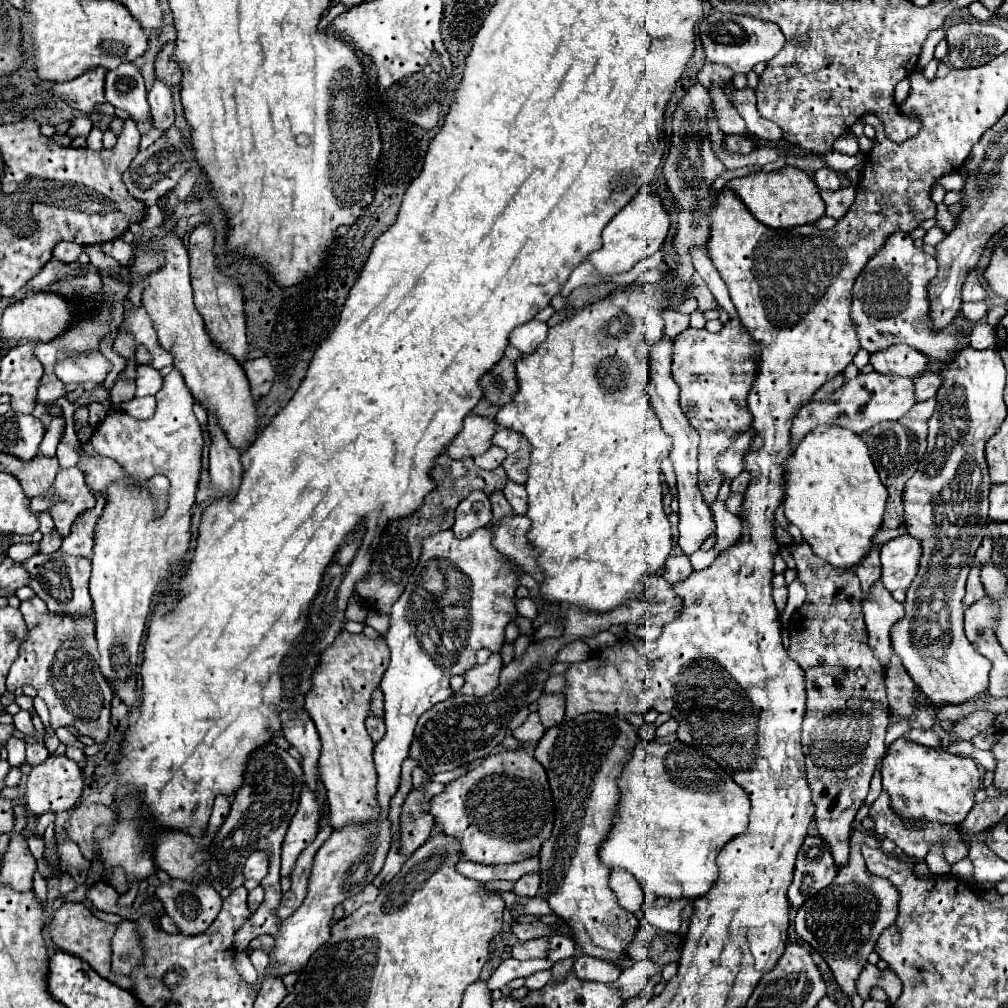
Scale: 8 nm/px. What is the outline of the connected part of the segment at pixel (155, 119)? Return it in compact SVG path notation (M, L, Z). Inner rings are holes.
M155 80L149 92L149 106L151 106L151 124L159 130L169 130L173 126L173 98L171 88L161 80Z

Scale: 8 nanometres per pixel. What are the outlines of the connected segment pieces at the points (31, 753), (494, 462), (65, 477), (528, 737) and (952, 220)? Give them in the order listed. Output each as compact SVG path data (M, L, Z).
M33 742L33 744L27 744L27 764L31 766L37 766L41 764L43 760L47 760L49 752L45 748L43 742Z
M491 446L485 454L475 456L475 464L477 464L479 468L483 468L483 470L495 470L495 468L499 468L499 466L503 464L503 458L505 458L505 456L507 456L507 454L503 454L503 448Z
M79 468L59 470L55 478L55 506L49 510L55 528L65 538L71 532L73 520L83 512L95 506L95 498L85 483L85 476Z
M531 712L529 718L517 730L513 730L513 736L521 742L539 742L543 734L545 734L545 726L541 726L539 714L535 712Z
M937 204L937 216L935 216L935 220L937 220L937 226L939 226L945 234L949 234L951 230L955 230L955 226L957 226L957 216L953 216L953 214L949 212L947 204Z

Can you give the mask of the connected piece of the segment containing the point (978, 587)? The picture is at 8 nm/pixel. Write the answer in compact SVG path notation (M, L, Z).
M971 566L969 570L969 578L967 578L967 592L965 592L965 606L971 606L973 602L981 600L985 596L985 590L983 590L983 584L981 584L981 578L979 578L979 568L977 566Z

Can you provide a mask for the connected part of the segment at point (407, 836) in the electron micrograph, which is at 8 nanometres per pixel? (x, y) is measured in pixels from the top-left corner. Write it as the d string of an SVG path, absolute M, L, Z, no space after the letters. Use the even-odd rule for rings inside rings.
M425 780L419 788L411 788L411 792L407 794L403 806L401 806L401 816L399 816L399 852L403 856L411 856L433 832L435 828L435 820L429 814L429 804L431 804L431 796L425 794L425 784L429 780Z

